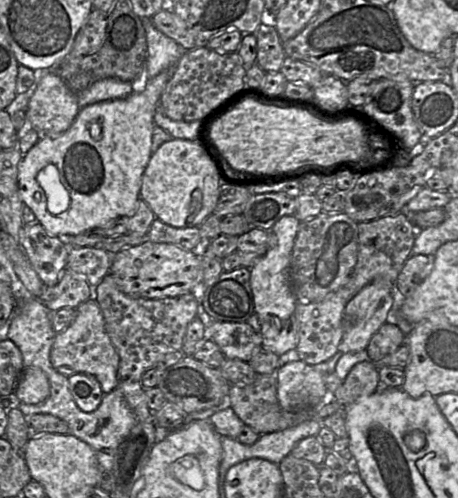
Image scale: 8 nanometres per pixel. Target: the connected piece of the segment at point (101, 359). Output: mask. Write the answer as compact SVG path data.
M89 299L76 308L76 318L64 331L56 334L50 351L52 366L69 377L76 373L93 375L100 383L104 394L118 386L117 372L119 355L105 328L105 320L99 304Z

